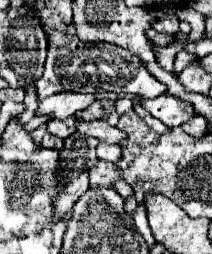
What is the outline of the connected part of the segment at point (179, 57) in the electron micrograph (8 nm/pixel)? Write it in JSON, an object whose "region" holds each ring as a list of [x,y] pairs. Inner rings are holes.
{"region":[[[180,50],[178,54],[176,54],[176,64],[174,64],[174,74],[180,74],[182,72],[182,68],[186,68],[188,64],[192,64],[192,60],[196,60],[196,54],[190,54],[188,50]]]}

